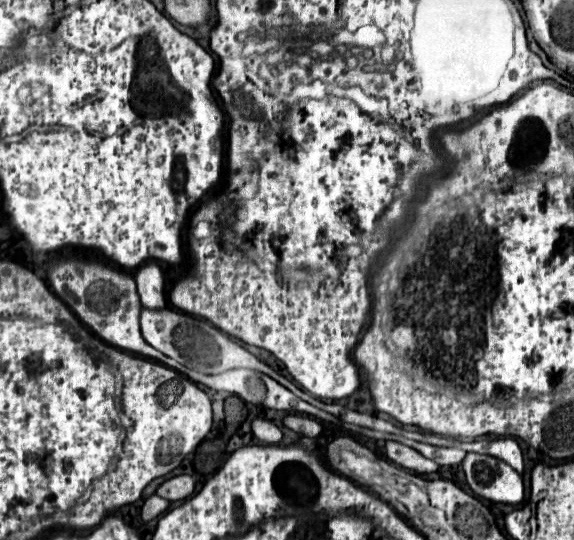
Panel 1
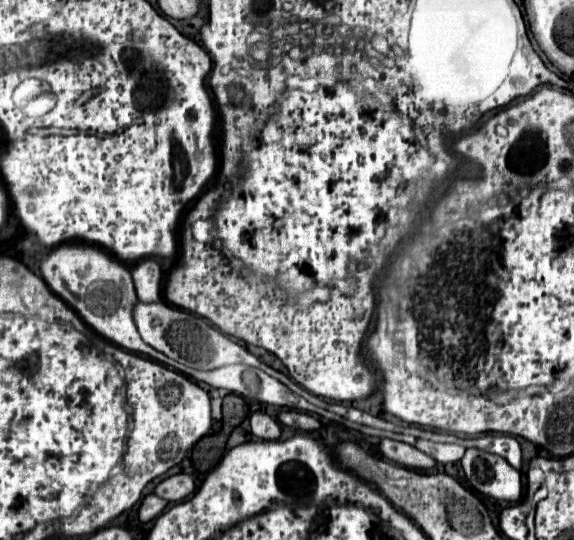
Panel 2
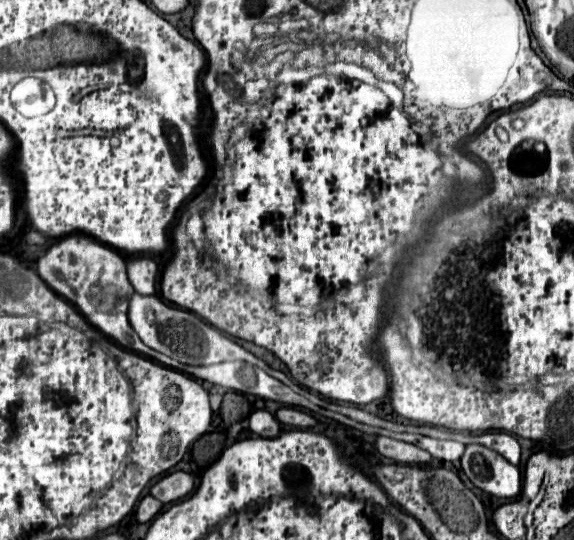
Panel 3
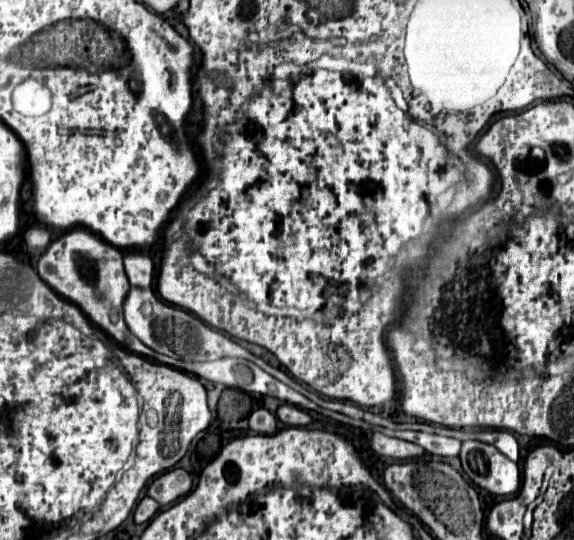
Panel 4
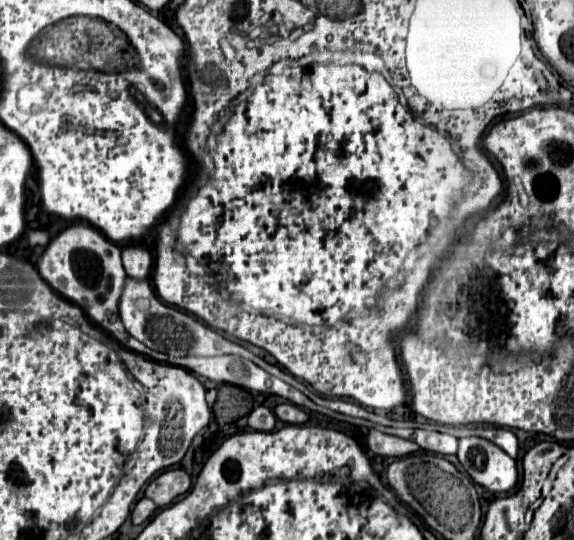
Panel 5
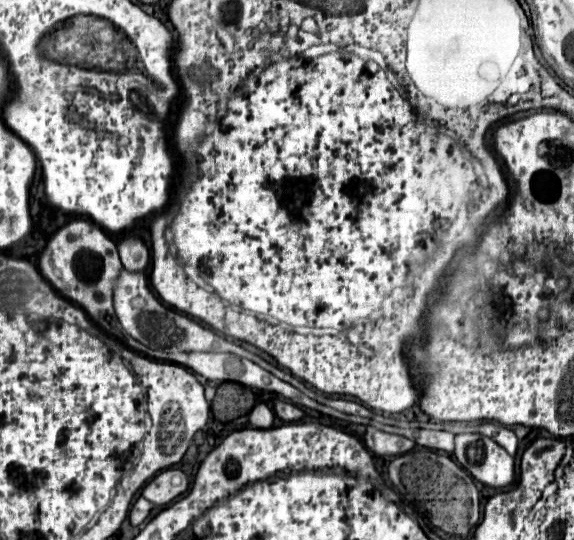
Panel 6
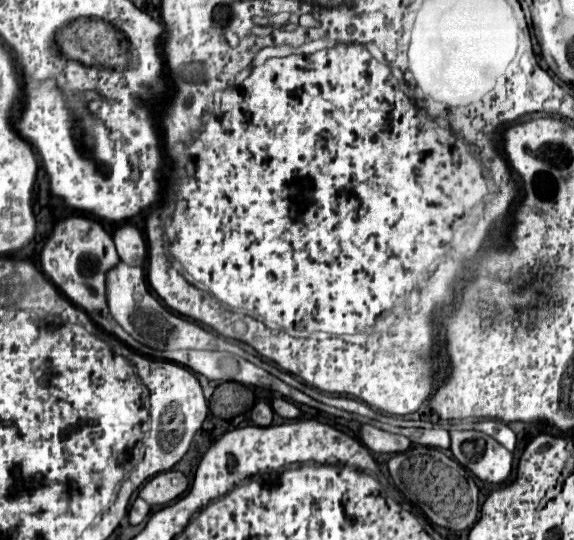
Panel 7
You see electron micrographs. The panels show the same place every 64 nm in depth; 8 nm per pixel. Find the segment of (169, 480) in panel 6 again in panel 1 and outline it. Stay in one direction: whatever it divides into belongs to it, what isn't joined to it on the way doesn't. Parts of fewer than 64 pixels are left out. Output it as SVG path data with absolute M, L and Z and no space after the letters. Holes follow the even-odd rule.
M180 474L180 476L174 476L170 480L166 480L164 484L158 486L156 494L166 498L166 500L182 500L186 496L190 496L194 492L194 478L188 476L188 474Z

